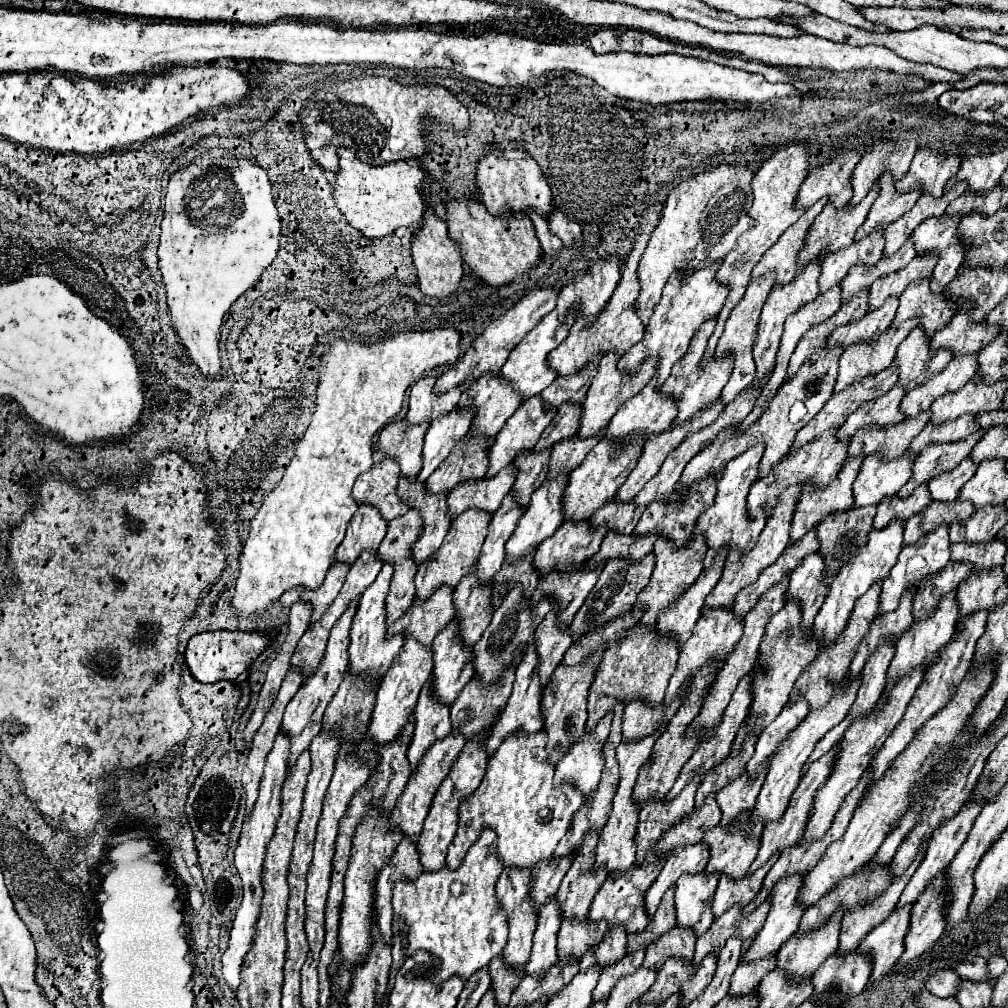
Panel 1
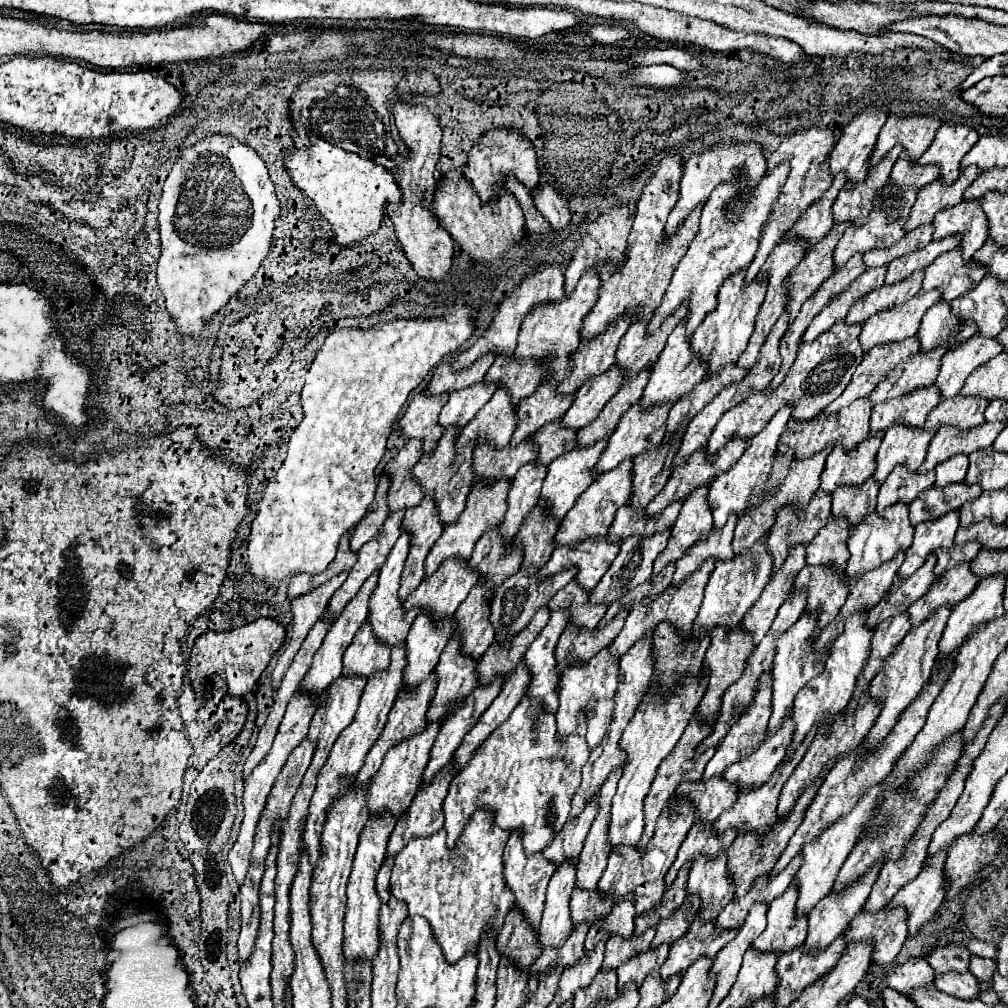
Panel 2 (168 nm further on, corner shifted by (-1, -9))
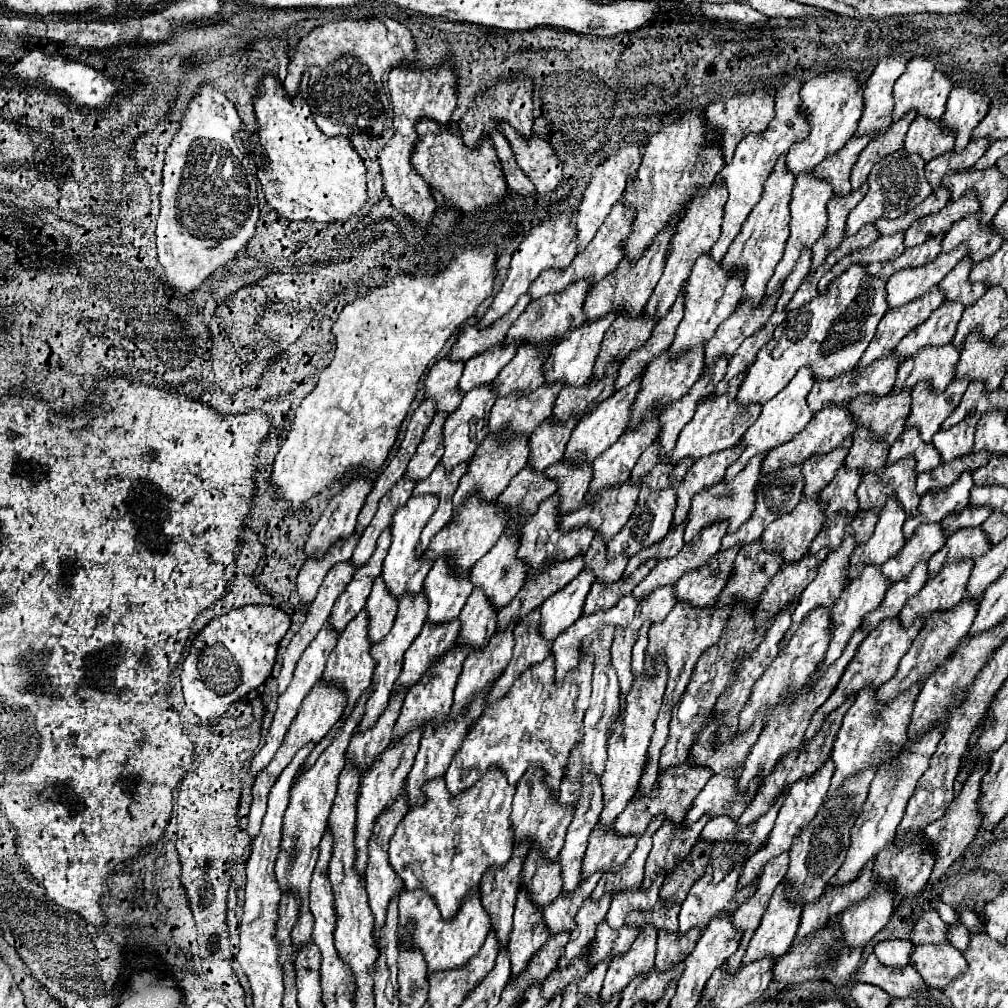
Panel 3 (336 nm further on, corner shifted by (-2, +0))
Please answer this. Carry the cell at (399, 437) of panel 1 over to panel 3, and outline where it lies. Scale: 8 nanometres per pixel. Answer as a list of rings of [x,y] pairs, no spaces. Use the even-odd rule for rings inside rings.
[[[441,359],[429,369],[423,381],[423,395],[425,399],[435,401],[437,411],[453,413],[459,407],[463,399],[463,395],[457,389],[461,373],[463,373],[463,363],[461,361],[451,363],[449,359]]]

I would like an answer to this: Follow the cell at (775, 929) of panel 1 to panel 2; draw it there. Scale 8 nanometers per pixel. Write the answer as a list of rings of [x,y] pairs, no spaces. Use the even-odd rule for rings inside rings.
[[[880,782],[878,786],[872,786],[870,790],[866,790],[860,800],[856,802],[856,806],[840,816],[836,822],[832,822],[832,826],[828,826],[824,830],[824,834],[820,834],[814,842],[804,846],[804,862],[800,866],[800,870],[796,872],[796,880],[798,880],[798,916],[804,912],[810,912],[812,906],[816,906],[816,902],[820,902],[820,898],[824,898],[828,894],[828,890],[832,890],[834,880],[836,880],[836,870],[840,870],[840,866],[844,864],[844,858],[848,858],[848,852],[854,850],[864,826],[870,822],[870,814],[876,808],[876,800],[880,798]]]

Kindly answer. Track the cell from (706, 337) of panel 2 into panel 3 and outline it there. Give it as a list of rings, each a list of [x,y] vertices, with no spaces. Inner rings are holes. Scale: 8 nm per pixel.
[[[779,157],[773,173],[765,181],[765,191],[763,191],[761,201],[753,207],[753,211],[749,213],[741,233],[731,243],[729,253],[721,261],[721,267],[725,271],[737,269],[739,273],[743,273],[743,297],[741,297],[741,301],[751,301],[753,305],[761,303],[761,299],[765,295],[765,285],[767,285],[769,277],[773,275],[775,265],[783,257],[783,249],[785,249],[785,243],[789,239],[789,207],[787,205],[791,201],[793,183],[795,183],[795,177],[791,173],[787,173],[785,157]]]

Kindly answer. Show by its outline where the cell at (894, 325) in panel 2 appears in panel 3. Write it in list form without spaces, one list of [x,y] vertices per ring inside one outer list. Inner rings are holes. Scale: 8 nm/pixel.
[[[965,245],[953,249],[947,255],[937,255],[935,261],[919,267],[919,269],[903,269],[895,273],[887,281],[887,301],[889,311],[897,309],[901,305],[907,305],[909,301],[915,301],[917,297],[923,297],[929,293],[929,289],[937,287],[937,283],[965,257]]]

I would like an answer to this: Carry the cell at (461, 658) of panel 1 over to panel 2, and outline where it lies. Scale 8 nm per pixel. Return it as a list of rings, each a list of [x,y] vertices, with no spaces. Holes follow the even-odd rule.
[[[480,578],[470,590],[466,600],[458,606],[454,618],[458,622],[456,632],[462,638],[462,652],[480,658],[484,650],[494,642],[494,626],[490,622],[490,602],[492,590]]]

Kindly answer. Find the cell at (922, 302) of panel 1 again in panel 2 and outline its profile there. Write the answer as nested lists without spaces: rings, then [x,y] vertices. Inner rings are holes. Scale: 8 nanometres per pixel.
[[[956,246],[940,254],[940,258],[936,258],[928,266],[922,290],[940,288],[944,290],[942,300],[952,302],[960,294],[972,290],[984,276],[986,276],[986,266],[976,260],[966,262],[962,258],[962,248]]]

